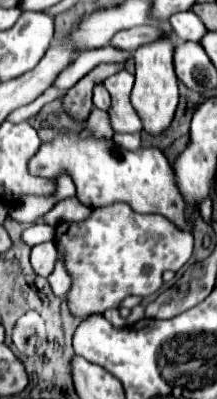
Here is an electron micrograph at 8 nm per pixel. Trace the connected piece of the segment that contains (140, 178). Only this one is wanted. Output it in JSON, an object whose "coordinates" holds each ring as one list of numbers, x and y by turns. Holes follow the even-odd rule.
{"coordinates":[[59,131,51,143,39,147,39,151,29,161,29,173,37,177,55,177,59,173,69,173,77,187,77,199,87,207,103,207,115,201,127,203,137,213,157,213,173,221,181,231,191,231,187,225,185,201,177,187,173,169,165,155,155,147,141,147,139,133,133,135,113,135,111,141,81,141,77,135],[123,145,123,149,121,149],[139,149,139,151,125,151]]}

